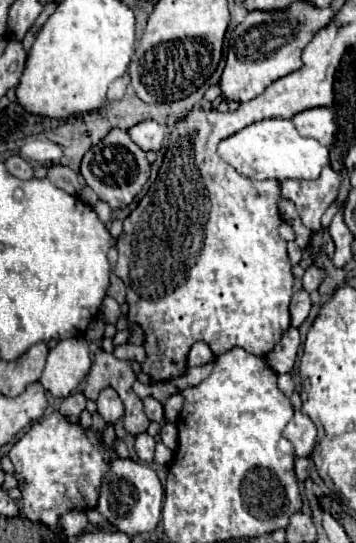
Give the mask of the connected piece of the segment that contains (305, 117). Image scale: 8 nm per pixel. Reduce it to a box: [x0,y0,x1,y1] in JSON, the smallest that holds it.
[292,106,336,147]

